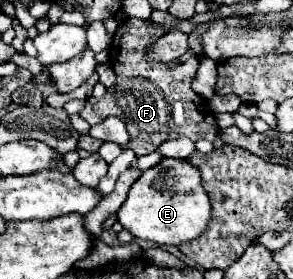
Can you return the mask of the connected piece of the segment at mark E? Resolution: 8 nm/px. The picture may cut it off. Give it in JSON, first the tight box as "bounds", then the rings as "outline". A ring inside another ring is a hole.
{"bounds":[117,158,211,244],"outline":[[[163,158],[157,166],[145,170],[141,178],[131,186],[127,200],[117,212],[119,222],[135,238],[157,244],[179,244],[195,240],[205,232],[211,216],[209,198],[201,188],[201,176],[187,160]]]}

